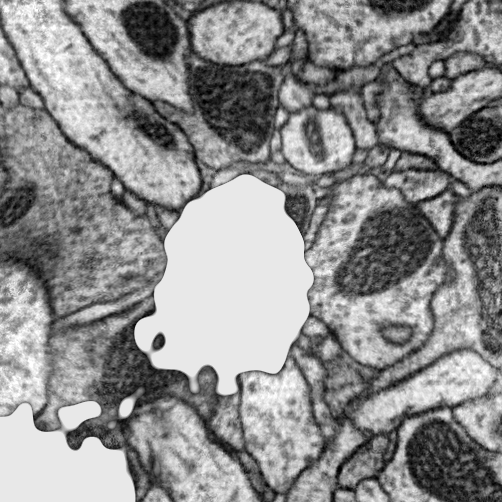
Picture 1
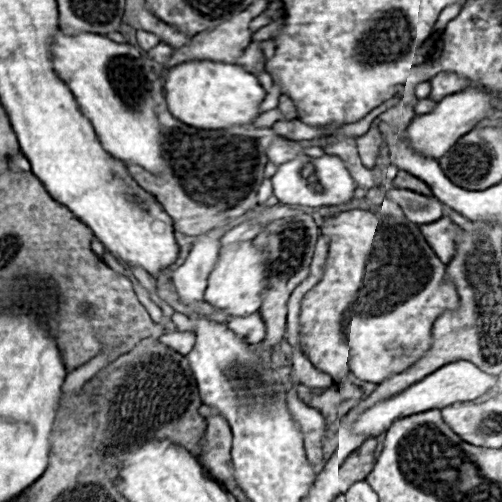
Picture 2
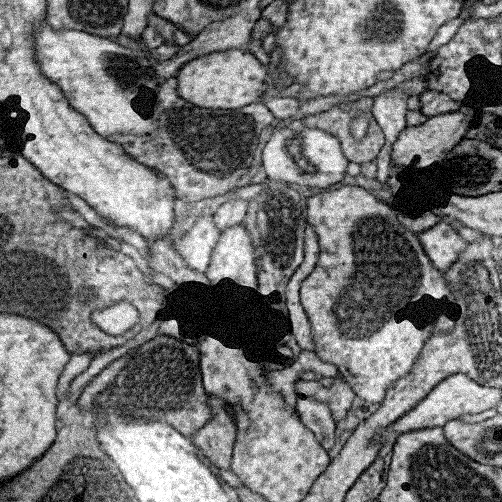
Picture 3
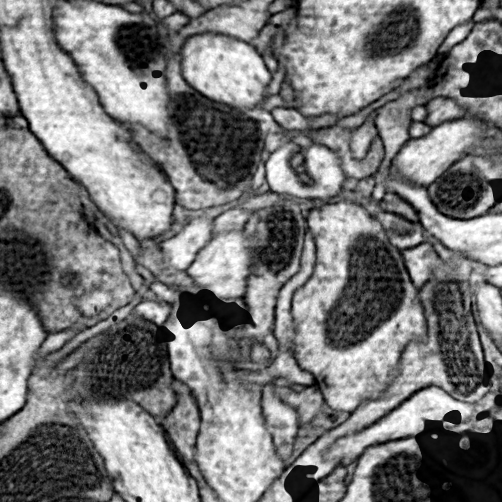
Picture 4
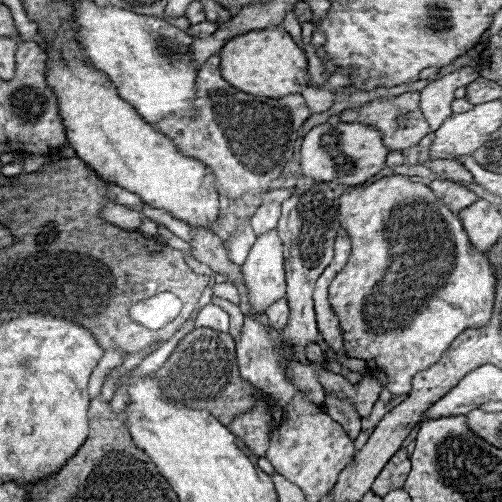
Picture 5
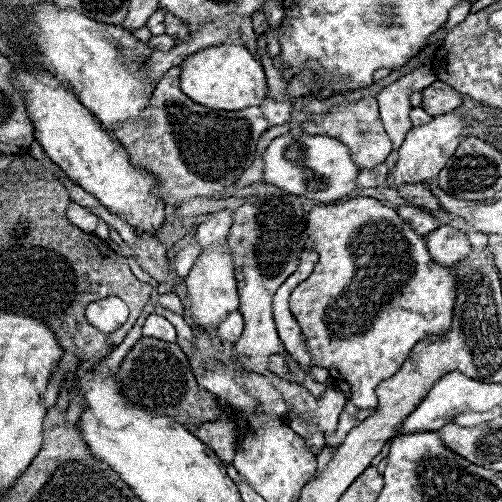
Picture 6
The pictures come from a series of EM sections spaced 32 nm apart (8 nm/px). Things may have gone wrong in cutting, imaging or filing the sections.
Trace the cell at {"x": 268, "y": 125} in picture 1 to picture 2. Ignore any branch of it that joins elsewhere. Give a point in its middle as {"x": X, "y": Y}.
{"x": 211, "y": 175}

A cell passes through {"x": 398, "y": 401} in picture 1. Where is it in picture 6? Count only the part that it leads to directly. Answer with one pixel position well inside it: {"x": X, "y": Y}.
{"x": 455, "y": 393}

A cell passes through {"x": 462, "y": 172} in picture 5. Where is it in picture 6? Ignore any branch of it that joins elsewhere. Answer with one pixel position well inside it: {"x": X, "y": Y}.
{"x": 423, "y": 195}

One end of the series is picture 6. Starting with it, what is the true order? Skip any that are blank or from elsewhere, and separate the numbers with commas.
6, 5, 3, 4, 2, 1

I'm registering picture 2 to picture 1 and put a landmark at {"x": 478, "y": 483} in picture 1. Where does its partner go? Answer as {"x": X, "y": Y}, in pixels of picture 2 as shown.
{"x": 463, "y": 477}

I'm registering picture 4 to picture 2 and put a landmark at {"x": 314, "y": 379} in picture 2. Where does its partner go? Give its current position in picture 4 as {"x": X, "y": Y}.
{"x": 296, "y": 375}

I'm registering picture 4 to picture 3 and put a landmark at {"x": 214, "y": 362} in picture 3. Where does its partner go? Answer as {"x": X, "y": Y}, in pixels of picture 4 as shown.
{"x": 182, "y": 347}

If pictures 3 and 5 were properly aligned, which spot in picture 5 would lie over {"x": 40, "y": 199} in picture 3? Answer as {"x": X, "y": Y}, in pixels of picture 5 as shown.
{"x": 93, "y": 201}

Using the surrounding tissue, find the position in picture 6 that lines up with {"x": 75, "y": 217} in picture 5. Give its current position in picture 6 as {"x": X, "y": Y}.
{"x": 47, "y": 214}

